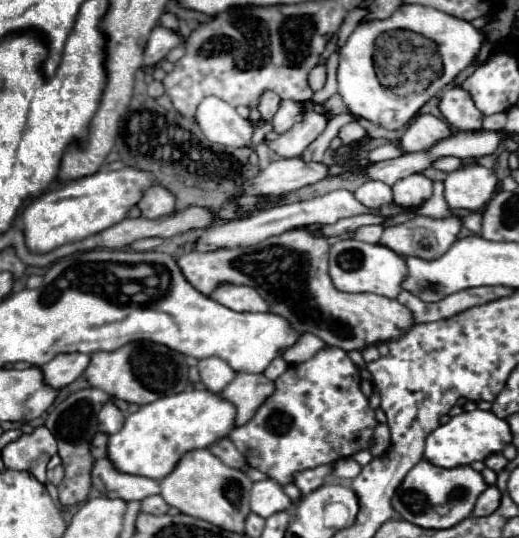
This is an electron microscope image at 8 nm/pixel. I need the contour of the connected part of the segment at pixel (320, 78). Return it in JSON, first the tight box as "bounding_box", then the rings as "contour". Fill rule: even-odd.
{"bounding_box":[308,65,326,91],"contour":[[[316,65],[316,67],[310,71],[310,75],[308,75],[308,83],[310,83],[310,87],[312,87],[314,91],[322,89],[324,83],[326,83],[326,69],[324,69],[322,65]]]}

